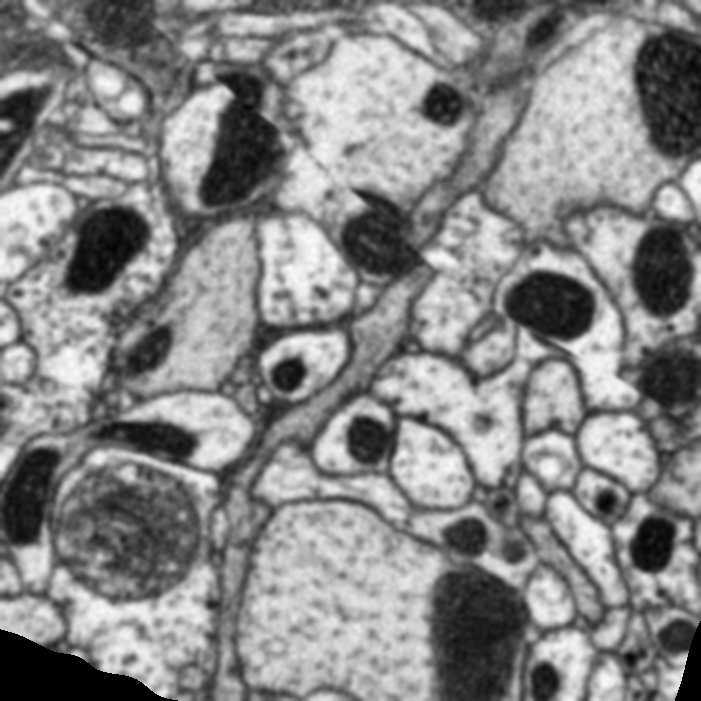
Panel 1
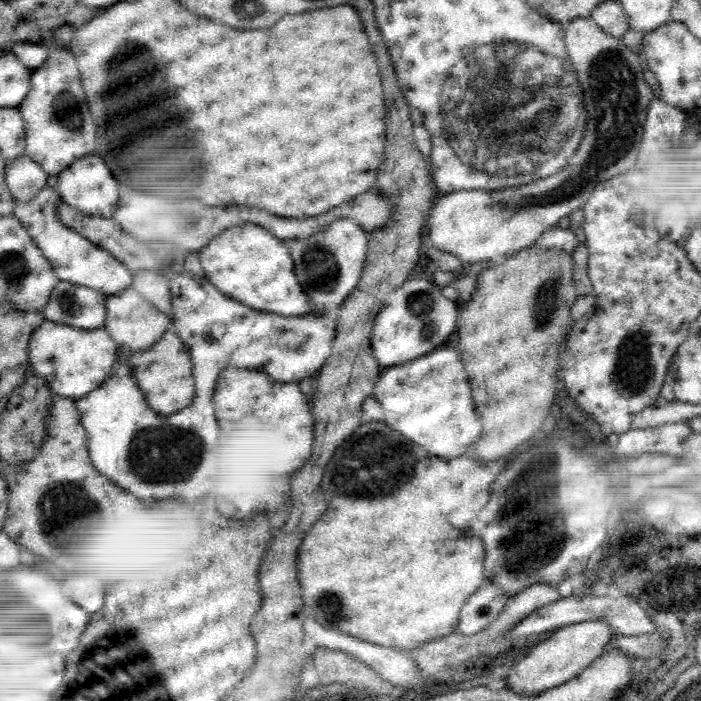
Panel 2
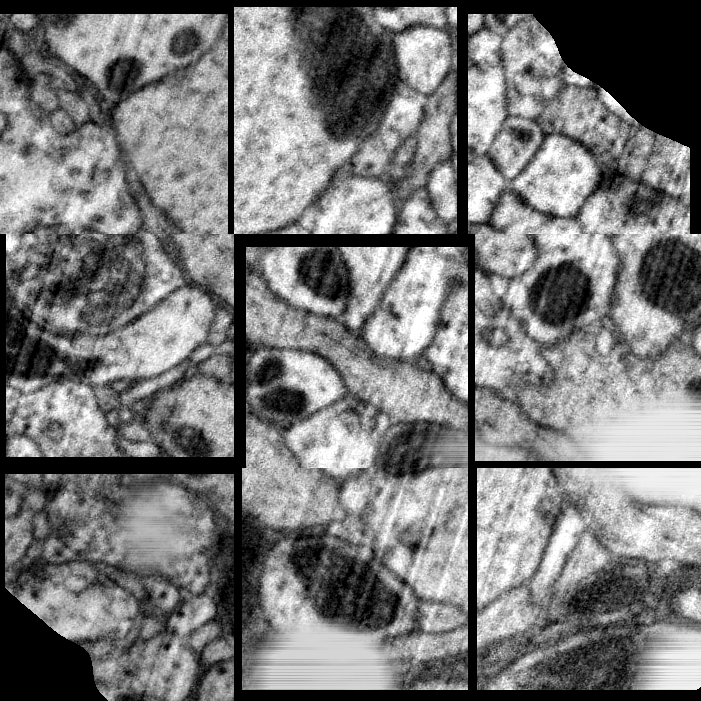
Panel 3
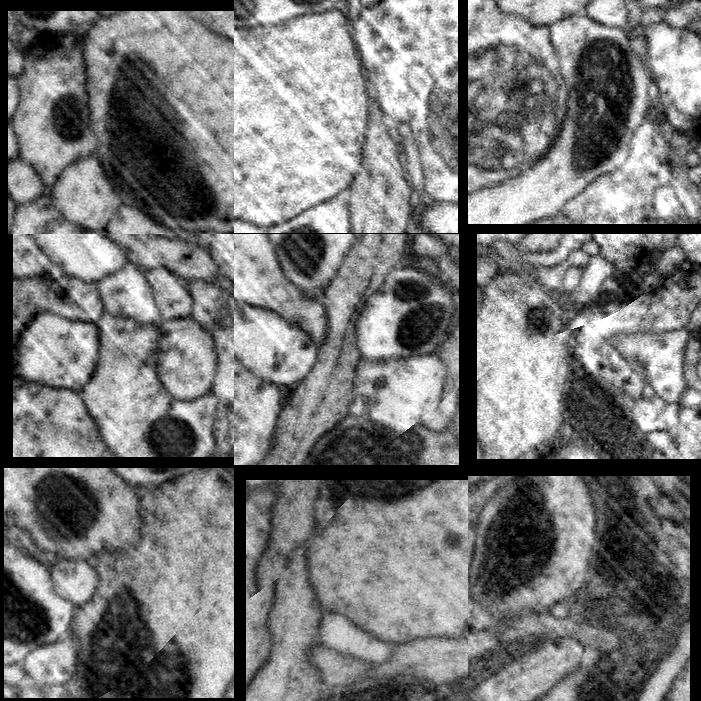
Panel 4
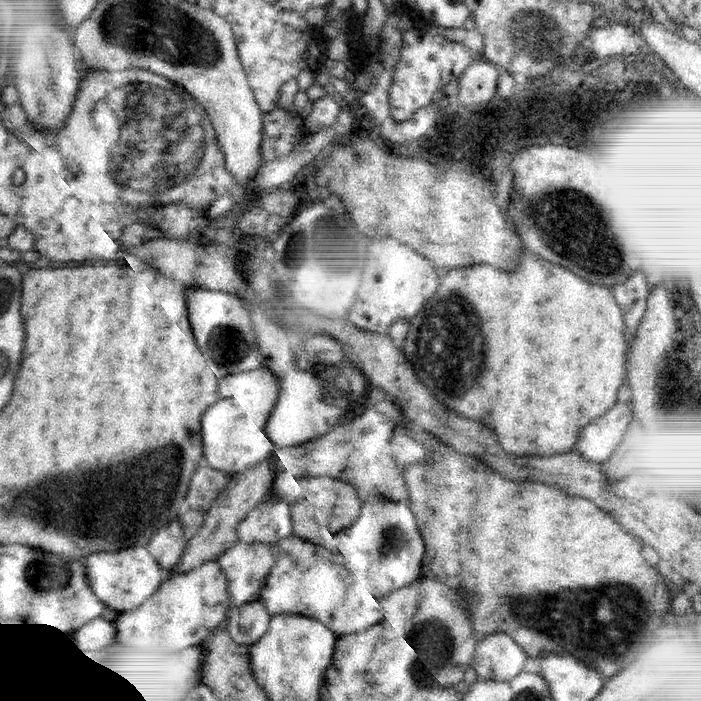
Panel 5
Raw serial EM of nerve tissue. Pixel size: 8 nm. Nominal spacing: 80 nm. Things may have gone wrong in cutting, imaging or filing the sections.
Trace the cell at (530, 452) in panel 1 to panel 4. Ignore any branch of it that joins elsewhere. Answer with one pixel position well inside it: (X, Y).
(127, 294)

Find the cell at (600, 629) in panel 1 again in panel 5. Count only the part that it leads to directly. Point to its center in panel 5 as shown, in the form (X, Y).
(95, 635)

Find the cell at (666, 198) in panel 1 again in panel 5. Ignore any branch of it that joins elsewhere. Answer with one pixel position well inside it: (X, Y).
(499, 657)

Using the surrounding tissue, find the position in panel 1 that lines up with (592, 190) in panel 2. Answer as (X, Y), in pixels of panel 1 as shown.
(80, 424)

